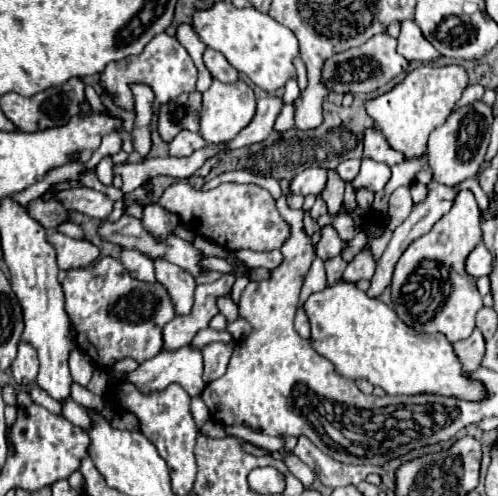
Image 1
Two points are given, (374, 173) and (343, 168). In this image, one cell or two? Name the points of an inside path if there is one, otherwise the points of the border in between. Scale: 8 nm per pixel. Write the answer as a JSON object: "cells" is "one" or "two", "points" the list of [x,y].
{"cells":"two","points":[[350,181],[353,180],[353,178],[355,178],[355,176],[357,176],[357,174],[359,173],[362,159]]}

